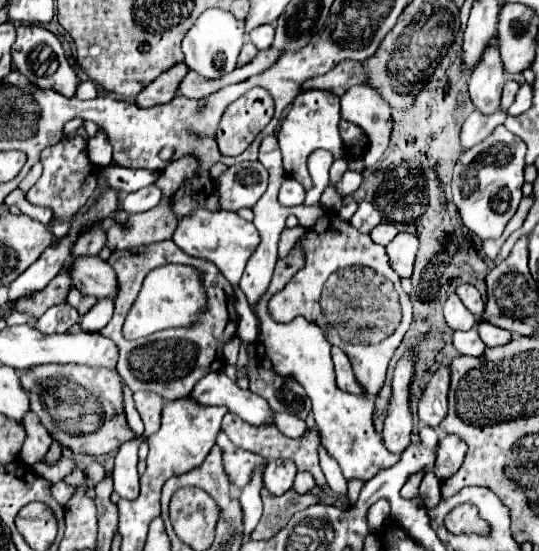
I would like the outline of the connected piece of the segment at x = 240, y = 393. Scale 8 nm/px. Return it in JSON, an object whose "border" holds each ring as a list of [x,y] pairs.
{"border":[[[223,371],[205,375],[193,391],[187,395],[199,405],[227,405],[231,413],[239,415],[247,423],[271,423],[271,407],[263,397],[241,389]]]}

